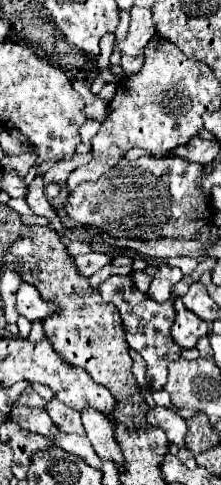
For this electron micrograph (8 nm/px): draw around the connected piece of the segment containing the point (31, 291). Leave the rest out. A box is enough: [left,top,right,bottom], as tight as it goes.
[16,284,58,322]

